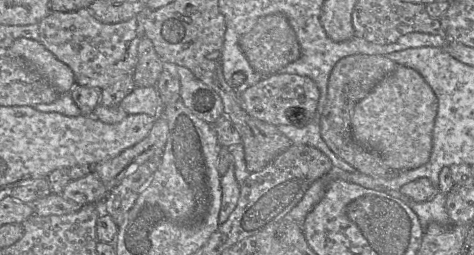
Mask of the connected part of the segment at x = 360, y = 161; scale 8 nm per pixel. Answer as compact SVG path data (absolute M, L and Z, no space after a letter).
M357 54L342 58L333 67L329 82L327 104L321 116L321 136L331 151L358 172L377 178L393 178L400 172L389 167L381 155L358 144L352 135L351 116L355 105L365 98L375 86L392 73L397 66L386 55Z

